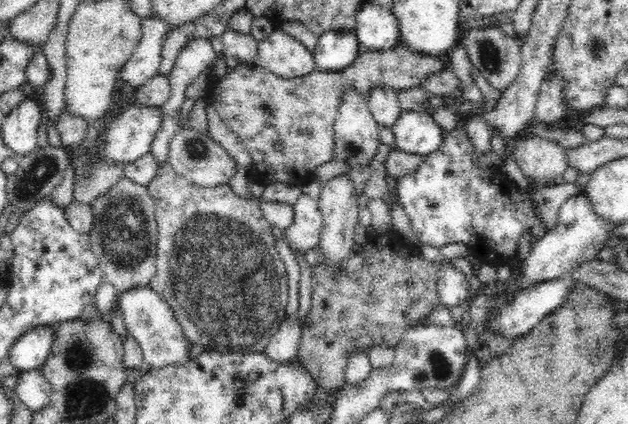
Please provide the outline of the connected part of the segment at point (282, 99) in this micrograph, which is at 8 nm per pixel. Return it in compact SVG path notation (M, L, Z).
M398 44L398 46L394 46L394 48L390 48L390 50L384 50L384 51L376 51L376 52L372 52L372 51L365 51L362 50L361 54L357 56L356 60L354 60L354 62L352 64L350 64L350 66L347 66L346 68L343 68L342 71L338 71L338 72L328 72L328 71L320 71L320 70L315 70L314 72L310 72L310 74L307 74L306 76L300 76L300 77L290 77L290 78L282 78L281 76L276 76L273 72L264 70L262 67L260 67L257 64L238 64L236 67L234 68L230 68L228 69L227 73L222 77L222 78L218 78L216 80L214 80L211 83L211 86L209 87L209 90L207 92L207 96L211 97L214 99L213 105L215 106L215 109L217 110L217 113L220 115L221 121L226 124L226 126L232 130L232 132L234 132L234 134L236 134L236 136L238 136L238 138L240 138L240 140L242 140L242 144L244 144L244 146L246 147L246 150L248 150L248 154L250 154L250 158L252 158L252 168L249 171L249 176L250 179L258 184L260 184L262 187L266 187L268 184L275 184L275 183L283 183L286 185L295 185L296 187L300 187L302 188L303 186L305 186L307 183L309 183L314 177L313 177L313 173L316 170L316 168L318 168L318 166L320 166L320 164L324 164L324 162L330 162L330 160L334 159L334 123L338 114L338 107L339 104L341 103L341 94L349 88L354 87L354 89L358 89L358 92L362 93L362 95L369 95L369 90L373 87L373 86L378 86L378 85L384 85L386 87L390 87L392 89L394 89L396 92L401 91L401 90L408 90L409 88L415 87L420 85L420 82L422 82L422 80L424 80L425 78L428 78L428 76L430 76L430 74L434 74L434 72L440 72L442 70L446 70L447 68L451 68L446 67L446 64L444 64L444 62L442 62L442 60L440 60L439 56L434 56L434 55L424 55L424 54L420 54L418 52L414 52L412 51L410 48L407 48L406 46L403 46L402 44Z

